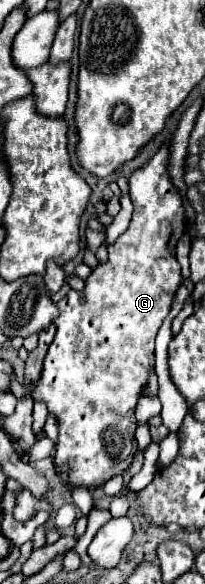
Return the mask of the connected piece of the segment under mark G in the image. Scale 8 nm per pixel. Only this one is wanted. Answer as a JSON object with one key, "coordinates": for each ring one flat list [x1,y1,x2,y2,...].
{"coordinates":[[164,144,146,166,132,172,130,200,134,204,134,214,128,230,108,246,108,262,98,264,100,268,92,270,86,280,86,288,82,292,70,290,56,304,60,310,60,316,54,320,56,336,48,348,42,376,32,386,32,398,44,400,48,410,58,418,60,436,56,442,54,464,60,480,70,490,78,486,102,486,112,476,122,474,132,464,132,456,138,448,134,440,134,408,142,388,146,386,148,370,154,366,154,338,182,280,180,264,174,254,176,242,184,234,186,224,182,200,170,182,166,162,168,144]]}

